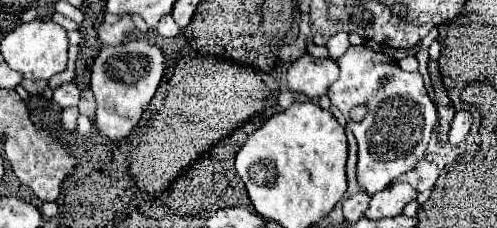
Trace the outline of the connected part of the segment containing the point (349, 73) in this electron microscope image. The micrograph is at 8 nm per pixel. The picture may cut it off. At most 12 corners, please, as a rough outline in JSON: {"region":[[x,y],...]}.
{"region":[[349,47],[327,97],[373,195],[411,171],[435,129],[421,73]]}

